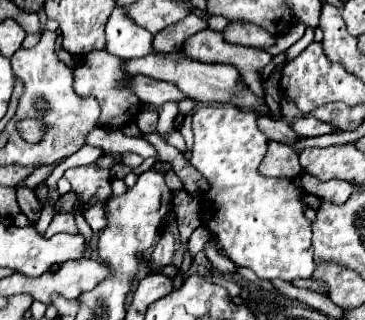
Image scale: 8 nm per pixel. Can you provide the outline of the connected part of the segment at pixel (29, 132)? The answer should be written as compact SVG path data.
M21 120L17 124L17 130L25 142L41 142L43 138L43 126L37 120Z

